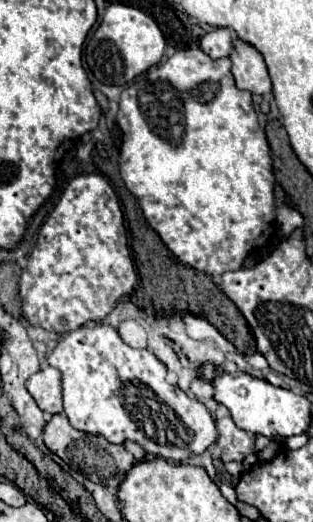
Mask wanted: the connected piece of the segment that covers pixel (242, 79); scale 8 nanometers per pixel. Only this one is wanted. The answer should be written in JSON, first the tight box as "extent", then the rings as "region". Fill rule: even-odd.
{"extent":[229,37,271,95],"region":[[[235,37],[229,59],[233,63],[231,73],[239,89],[247,89],[257,95],[271,93],[271,79],[269,79],[265,61],[253,45]]]}

